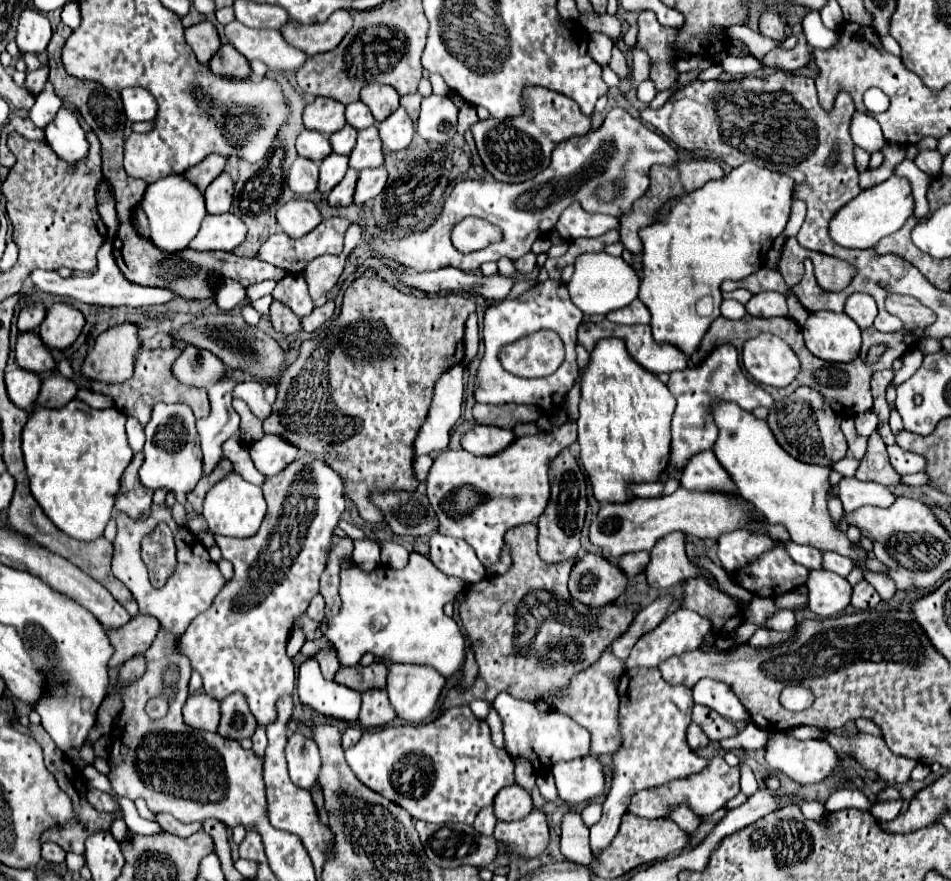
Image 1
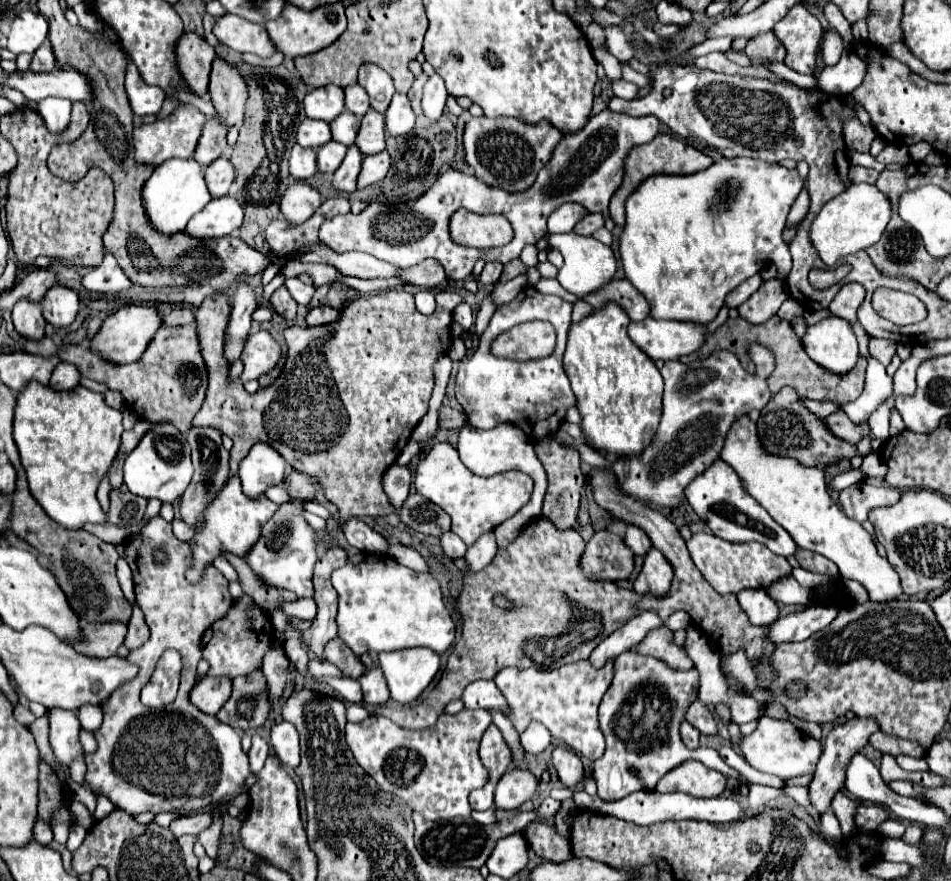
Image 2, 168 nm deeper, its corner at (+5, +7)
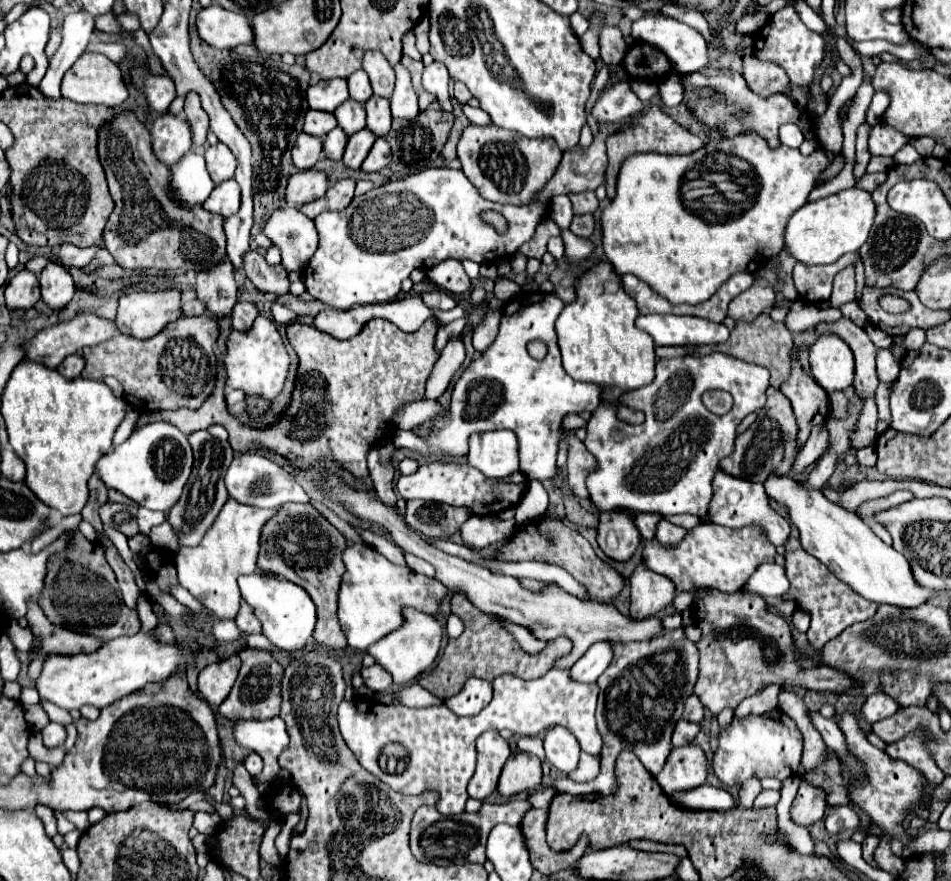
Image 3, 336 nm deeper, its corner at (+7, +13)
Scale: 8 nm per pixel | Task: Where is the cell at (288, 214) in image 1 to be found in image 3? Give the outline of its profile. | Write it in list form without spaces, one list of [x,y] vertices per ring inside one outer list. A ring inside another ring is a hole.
[[[313,169],[297,171],[289,179],[289,185],[285,191],[285,201],[287,201],[287,205],[301,207],[305,203],[311,203],[311,201],[323,197],[327,189],[329,189],[329,181],[323,171],[313,171]]]

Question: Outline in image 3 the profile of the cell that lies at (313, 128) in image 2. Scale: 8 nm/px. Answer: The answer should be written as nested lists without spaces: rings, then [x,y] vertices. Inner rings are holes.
[[[307,111],[305,115],[305,125],[303,131],[309,135],[315,135],[319,139],[323,139],[331,129],[337,127],[335,115],[333,113],[325,113],[325,111]]]

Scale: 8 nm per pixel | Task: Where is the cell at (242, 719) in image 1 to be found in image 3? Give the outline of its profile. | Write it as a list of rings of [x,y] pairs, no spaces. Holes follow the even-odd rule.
[[[243,649],[239,657],[241,657],[239,677],[229,697],[219,705],[217,713],[227,719],[271,719],[279,715],[283,667],[269,653],[259,649]]]

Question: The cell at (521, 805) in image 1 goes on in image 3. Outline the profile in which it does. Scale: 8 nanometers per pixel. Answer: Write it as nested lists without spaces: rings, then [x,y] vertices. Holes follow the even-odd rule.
[[[517,753],[511,755],[509,761],[505,763],[497,791],[503,797],[511,797],[521,791],[535,791],[541,785],[541,777],[543,777],[541,761],[533,755]]]

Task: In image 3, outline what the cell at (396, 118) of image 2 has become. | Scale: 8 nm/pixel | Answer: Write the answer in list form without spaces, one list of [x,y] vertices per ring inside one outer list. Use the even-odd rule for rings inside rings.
[[[403,65],[395,67],[397,81],[395,81],[395,91],[391,95],[391,113],[393,119],[415,119],[419,113],[417,107],[417,95],[411,85],[411,75]]]

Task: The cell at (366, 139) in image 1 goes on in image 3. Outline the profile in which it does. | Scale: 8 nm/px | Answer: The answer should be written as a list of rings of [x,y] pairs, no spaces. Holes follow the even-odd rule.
[[[373,95],[365,103],[367,111],[367,129],[375,133],[377,137],[385,137],[391,129],[391,111],[389,111],[389,101],[383,97]]]

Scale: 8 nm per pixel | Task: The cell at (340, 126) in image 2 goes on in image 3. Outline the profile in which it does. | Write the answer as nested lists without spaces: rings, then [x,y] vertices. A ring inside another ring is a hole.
[[[347,99],[345,103],[341,103],[337,109],[335,109],[335,119],[339,123],[339,127],[347,133],[347,135],[353,135],[357,131],[361,131],[365,127],[365,109],[361,103],[357,101],[351,101]]]

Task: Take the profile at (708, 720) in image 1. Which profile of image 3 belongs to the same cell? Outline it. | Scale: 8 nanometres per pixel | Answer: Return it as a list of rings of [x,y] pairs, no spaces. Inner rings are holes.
[[[691,695],[691,697],[687,699],[687,703],[685,703],[683,719],[693,721],[693,723],[701,723],[701,721],[703,721],[703,713],[705,713],[705,709],[703,709],[699,697],[697,697],[697,695]]]

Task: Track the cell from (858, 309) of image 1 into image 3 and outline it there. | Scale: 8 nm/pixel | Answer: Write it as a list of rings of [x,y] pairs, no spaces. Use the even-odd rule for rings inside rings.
[[[853,267],[843,269],[837,273],[835,283],[833,283],[833,293],[831,293],[831,307],[841,307],[849,301],[855,301],[855,271]]]

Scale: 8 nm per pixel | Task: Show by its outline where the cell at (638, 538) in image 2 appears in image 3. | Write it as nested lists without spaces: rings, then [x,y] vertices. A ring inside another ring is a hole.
[[[639,513],[639,515],[635,515],[635,527],[639,529],[639,535],[643,539],[653,539],[659,519],[661,519],[661,515],[657,515],[657,513]]]

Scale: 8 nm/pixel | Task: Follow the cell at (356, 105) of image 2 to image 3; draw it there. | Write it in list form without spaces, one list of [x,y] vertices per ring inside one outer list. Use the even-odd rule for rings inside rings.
[[[355,71],[349,79],[349,99],[353,101],[359,101],[359,103],[365,103],[373,93],[371,93],[371,85],[369,85],[369,77],[365,71]]]

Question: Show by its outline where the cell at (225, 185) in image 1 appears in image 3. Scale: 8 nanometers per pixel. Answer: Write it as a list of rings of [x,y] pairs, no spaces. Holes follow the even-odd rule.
[[[217,143],[217,145],[207,147],[205,161],[207,161],[207,171],[209,171],[215,185],[219,185],[219,183],[223,183],[227,179],[233,179],[235,157],[233,157],[233,153],[231,153],[231,149],[227,145]]]

